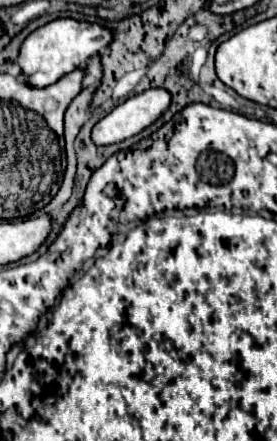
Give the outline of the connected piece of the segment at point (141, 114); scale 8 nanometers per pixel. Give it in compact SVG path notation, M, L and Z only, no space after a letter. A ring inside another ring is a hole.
M147 89L141 95L129 97L105 115L91 131L95 145L111 145L125 141L149 125L153 125L171 105L167 89Z

